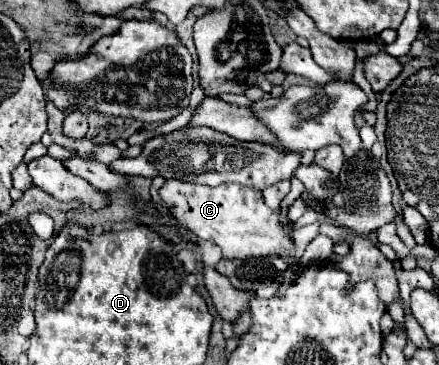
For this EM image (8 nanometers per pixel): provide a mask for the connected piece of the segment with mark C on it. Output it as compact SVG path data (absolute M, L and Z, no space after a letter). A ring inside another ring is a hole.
M169 179L159 191L161 205L173 211L173 217L181 227L193 231L201 241L215 243L221 247L227 259L251 259L267 257L269 253L283 253L291 249L289 231L291 227L279 225L279 211L271 211L261 191L241 187L239 183L225 183L219 187L207 187L187 181Z

